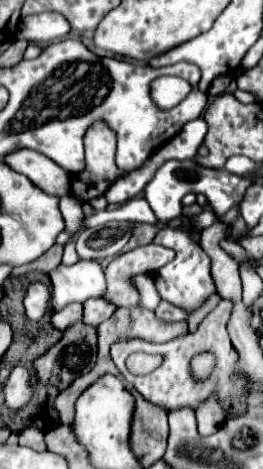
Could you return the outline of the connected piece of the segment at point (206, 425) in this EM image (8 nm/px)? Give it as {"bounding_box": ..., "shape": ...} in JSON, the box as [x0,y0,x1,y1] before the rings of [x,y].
{"bounding_box":[196,398,226,436],"shape":[[[208,398],[196,408],[196,420],[198,420],[200,436],[210,436],[214,434],[214,430],[218,430],[218,426],[222,426],[226,414],[216,398]]]}

